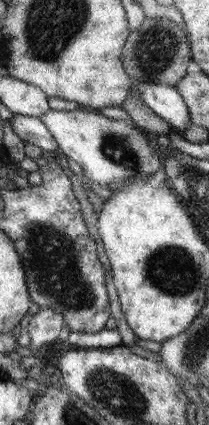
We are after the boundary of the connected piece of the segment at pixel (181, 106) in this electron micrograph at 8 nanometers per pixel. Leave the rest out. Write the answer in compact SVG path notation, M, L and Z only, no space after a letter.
M140 82L138 89L144 104L158 116L162 116L173 131L183 135L190 127L188 107L174 86L160 82Z

